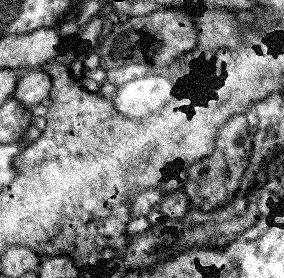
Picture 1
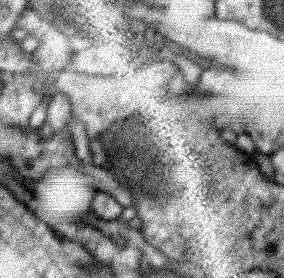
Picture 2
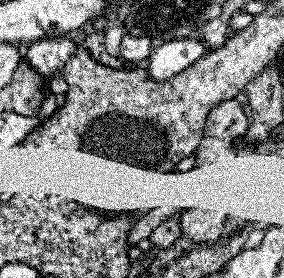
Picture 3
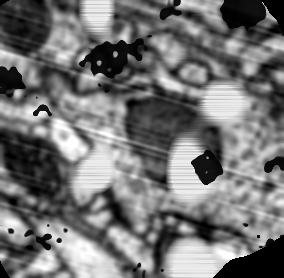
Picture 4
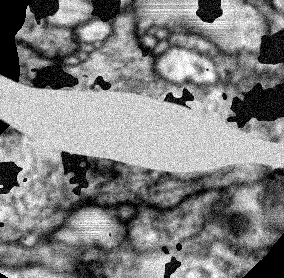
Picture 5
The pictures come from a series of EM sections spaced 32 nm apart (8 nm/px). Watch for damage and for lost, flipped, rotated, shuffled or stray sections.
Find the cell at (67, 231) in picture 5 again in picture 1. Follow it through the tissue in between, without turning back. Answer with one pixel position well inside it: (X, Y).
(140, 225)

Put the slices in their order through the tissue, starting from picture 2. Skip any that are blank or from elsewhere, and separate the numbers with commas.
2, 4, 3, 1, 5

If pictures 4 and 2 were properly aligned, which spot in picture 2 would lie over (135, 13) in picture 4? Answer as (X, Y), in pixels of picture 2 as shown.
(24, 187)

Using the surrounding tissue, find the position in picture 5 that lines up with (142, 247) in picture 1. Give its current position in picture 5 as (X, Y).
(63, 256)

